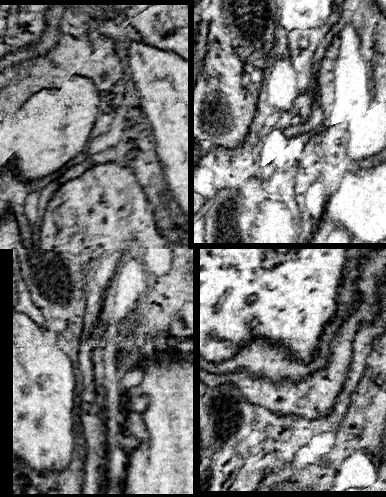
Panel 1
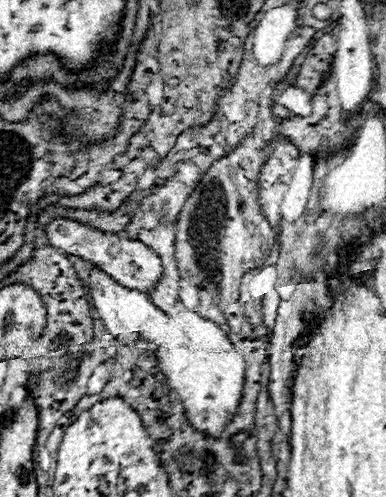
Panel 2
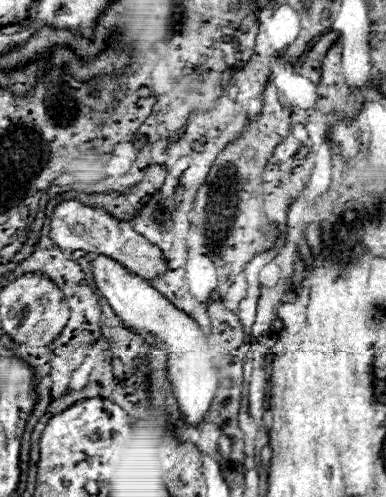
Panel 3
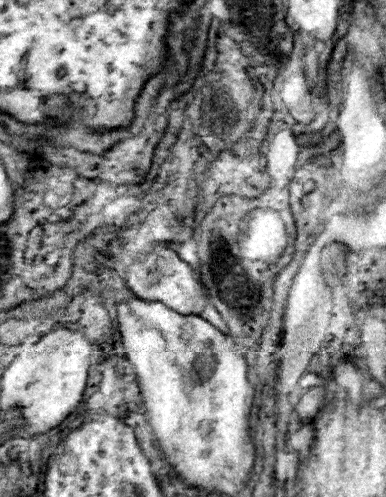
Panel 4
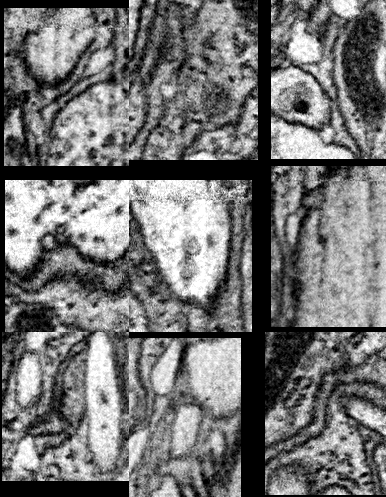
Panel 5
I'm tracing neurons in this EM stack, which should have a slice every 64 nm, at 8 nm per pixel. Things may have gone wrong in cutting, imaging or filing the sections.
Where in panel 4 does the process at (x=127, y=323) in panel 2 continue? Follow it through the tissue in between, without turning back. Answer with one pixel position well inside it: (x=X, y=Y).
(x=195, y=388)

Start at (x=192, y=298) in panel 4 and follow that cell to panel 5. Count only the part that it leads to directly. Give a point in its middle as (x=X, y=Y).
(x=295, y=96)

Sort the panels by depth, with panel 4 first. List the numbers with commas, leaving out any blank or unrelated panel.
4, 1, 5, 2, 3

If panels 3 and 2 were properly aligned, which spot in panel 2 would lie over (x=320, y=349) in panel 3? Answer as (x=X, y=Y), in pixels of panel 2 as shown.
(x=333, y=348)

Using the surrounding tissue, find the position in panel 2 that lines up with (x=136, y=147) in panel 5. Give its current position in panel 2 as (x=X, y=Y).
(x=124, y=156)

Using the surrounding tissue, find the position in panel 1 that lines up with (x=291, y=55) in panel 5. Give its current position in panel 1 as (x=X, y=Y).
(x=346, y=475)

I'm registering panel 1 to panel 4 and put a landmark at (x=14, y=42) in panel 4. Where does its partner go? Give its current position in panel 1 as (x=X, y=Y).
(x=206, y=292)

